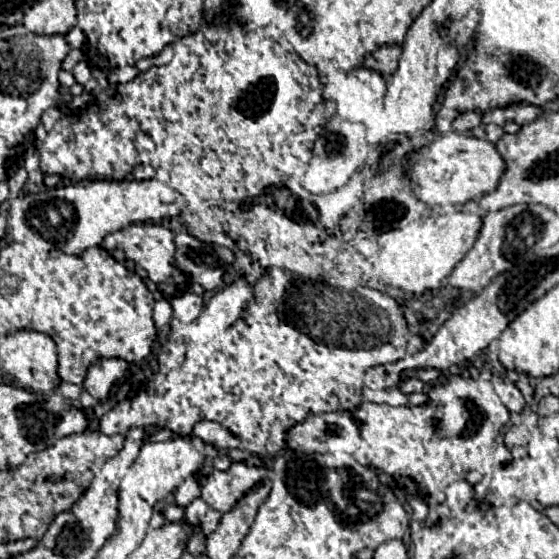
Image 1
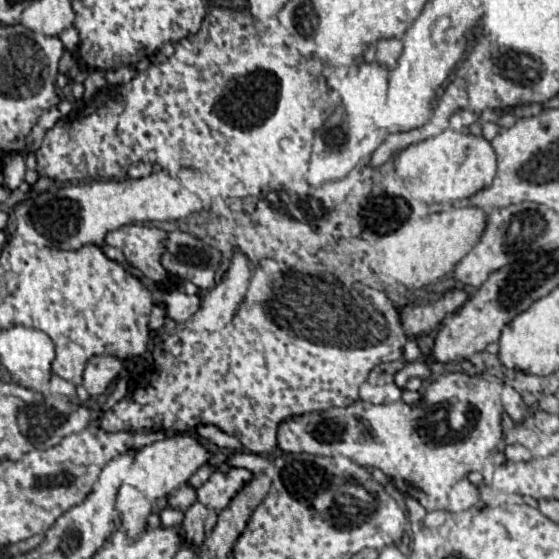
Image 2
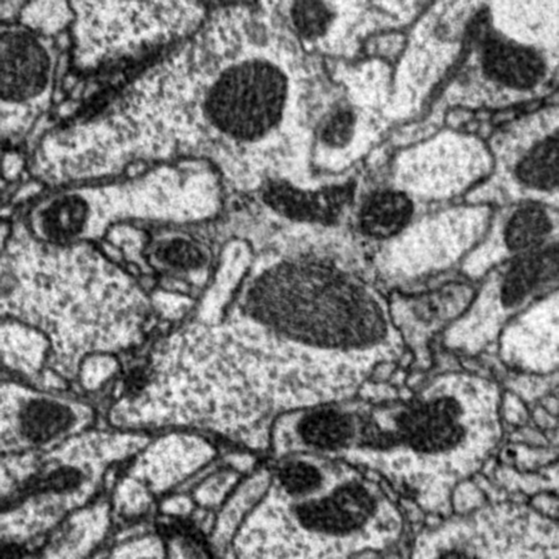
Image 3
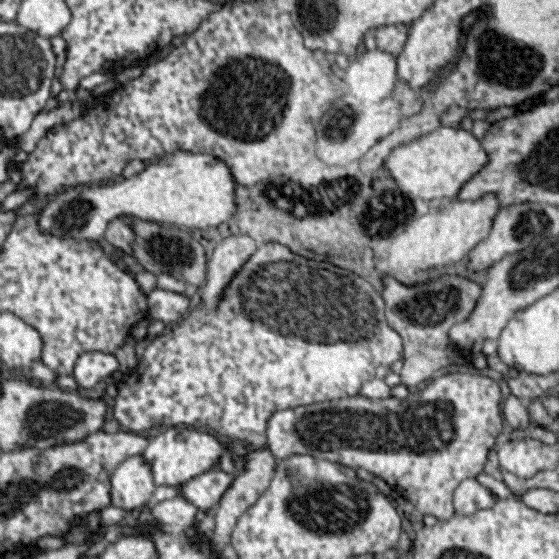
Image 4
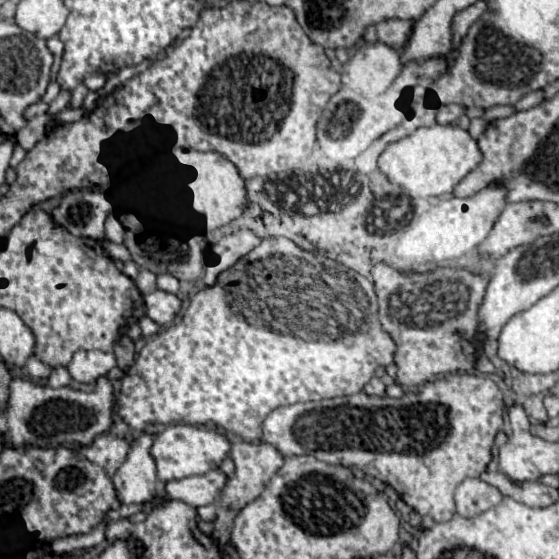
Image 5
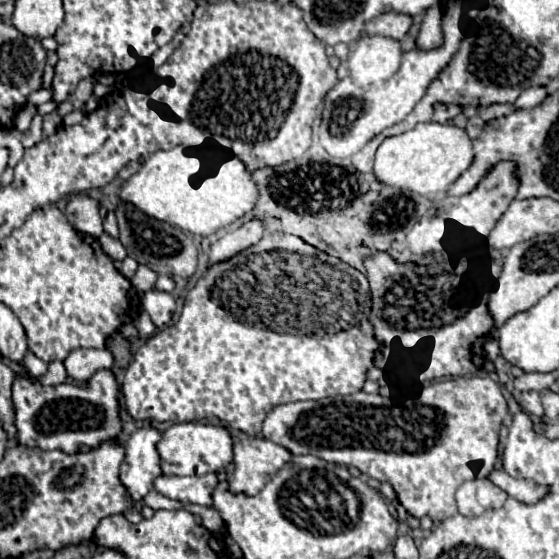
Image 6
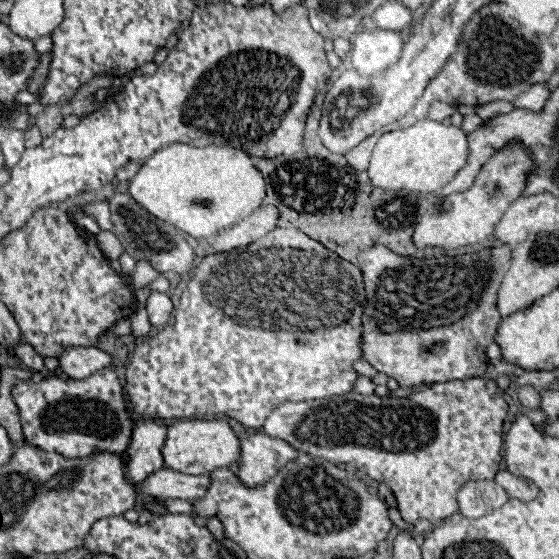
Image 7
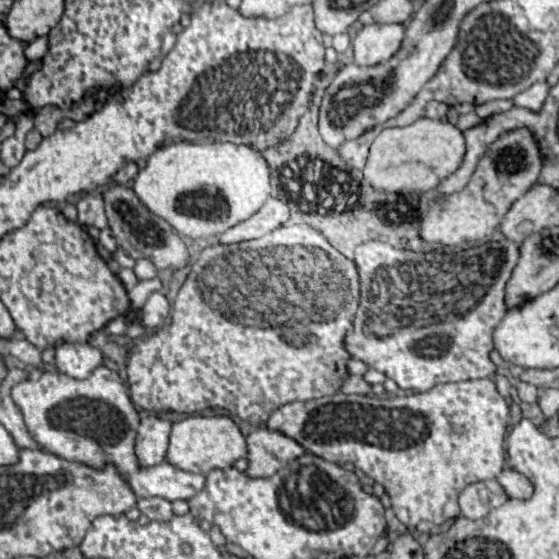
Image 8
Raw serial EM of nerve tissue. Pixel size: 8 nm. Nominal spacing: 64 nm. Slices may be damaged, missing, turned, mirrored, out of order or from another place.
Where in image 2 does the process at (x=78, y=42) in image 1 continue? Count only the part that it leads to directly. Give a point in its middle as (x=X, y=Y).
(x=70, y=38)

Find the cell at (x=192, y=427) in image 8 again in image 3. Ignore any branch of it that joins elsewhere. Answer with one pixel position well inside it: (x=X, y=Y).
(x=177, y=456)

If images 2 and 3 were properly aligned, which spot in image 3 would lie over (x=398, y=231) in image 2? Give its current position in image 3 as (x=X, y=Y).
(x=398, y=231)

